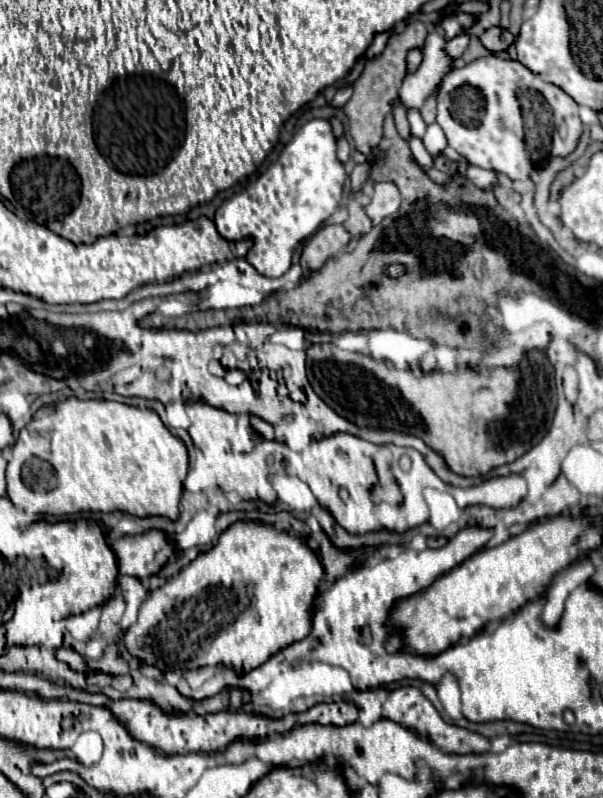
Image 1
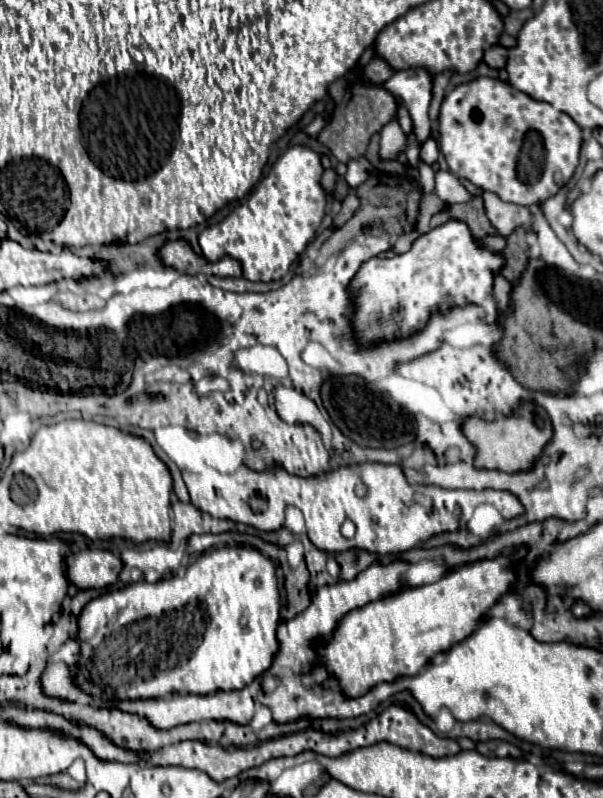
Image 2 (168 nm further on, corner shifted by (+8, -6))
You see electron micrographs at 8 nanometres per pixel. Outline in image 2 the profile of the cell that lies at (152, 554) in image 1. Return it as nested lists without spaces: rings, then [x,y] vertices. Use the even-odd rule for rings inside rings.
[[[106,549],[72,551],[66,559],[70,583],[80,589],[104,589],[118,583],[122,559]]]

